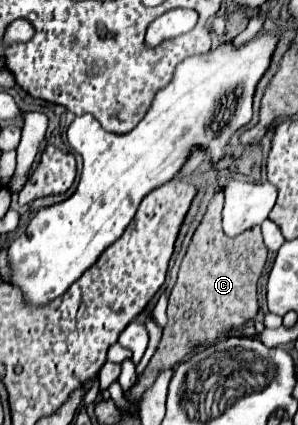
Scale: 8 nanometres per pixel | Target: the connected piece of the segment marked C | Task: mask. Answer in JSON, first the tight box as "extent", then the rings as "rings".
{"extent":[127,191,267,407],"rings":[[[217,191],[213,201],[207,207],[207,213],[197,227],[187,255],[181,263],[177,285],[171,291],[167,317],[169,323],[163,329],[161,343],[147,365],[145,373],[137,379],[133,389],[127,393],[127,399],[137,407],[145,389],[155,383],[155,377],[161,369],[175,367],[179,361],[189,357],[193,349],[189,347],[193,341],[201,341],[203,345],[217,341],[217,337],[225,331],[239,329],[243,323],[251,321],[257,311],[257,279],[267,261],[267,247],[261,237],[261,229],[249,229],[243,235],[227,237],[221,229],[221,211],[223,211],[223,193]]]}

